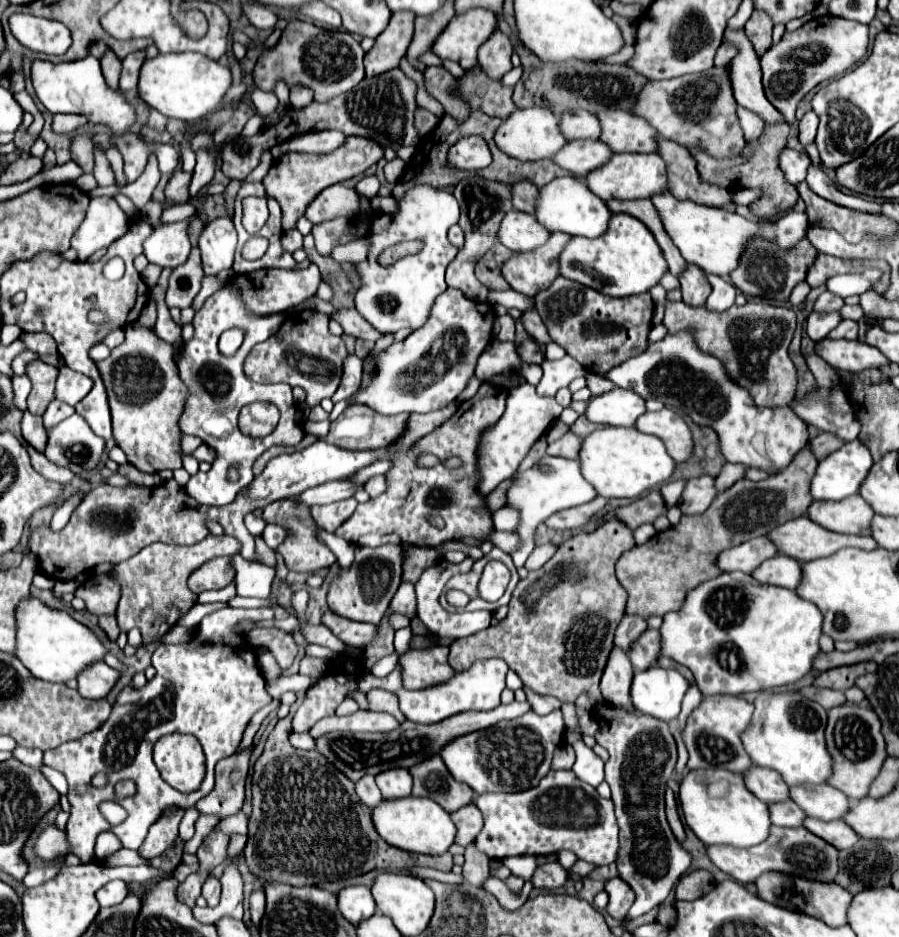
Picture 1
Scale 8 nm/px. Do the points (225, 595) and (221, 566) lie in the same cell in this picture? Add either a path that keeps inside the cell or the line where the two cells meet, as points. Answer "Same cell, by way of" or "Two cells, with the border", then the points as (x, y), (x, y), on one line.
Two cells, with the border (197, 596), (200, 593), (209, 590), (222, 590), (234, 581)

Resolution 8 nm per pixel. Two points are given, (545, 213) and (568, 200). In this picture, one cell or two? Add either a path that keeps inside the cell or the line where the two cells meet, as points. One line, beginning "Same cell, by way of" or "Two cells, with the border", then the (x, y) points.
Same cell, by way of (557, 206)

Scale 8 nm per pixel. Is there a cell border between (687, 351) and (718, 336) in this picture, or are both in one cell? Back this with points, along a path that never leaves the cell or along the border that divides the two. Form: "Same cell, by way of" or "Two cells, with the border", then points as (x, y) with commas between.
Two cells, with the border (668, 334), (675, 335), (681, 330), (689, 330), (691, 336), (693, 336), (693, 342), (697, 343), (700, 351), (719, 359), (728, 376)

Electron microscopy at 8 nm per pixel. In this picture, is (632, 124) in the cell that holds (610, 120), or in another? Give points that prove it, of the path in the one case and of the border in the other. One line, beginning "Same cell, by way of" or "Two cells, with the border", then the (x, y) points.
Same cell, by way of (621, 129)

